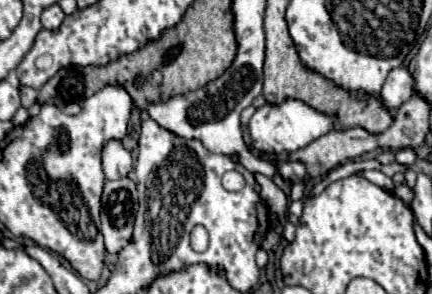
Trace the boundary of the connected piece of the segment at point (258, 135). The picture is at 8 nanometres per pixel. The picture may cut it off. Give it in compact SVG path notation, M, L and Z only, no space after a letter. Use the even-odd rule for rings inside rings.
M287 98L279 104L265 104L265 106L257 108L257 112L253 114L253 118L249 122L249 136L251 136L251 144L261 152L291 154L291 152L297 152L299 148L305 148L307 144L315 142L319 136L325 136L335 126L337 126L337 116L323 114L323 112L311 108L309 104L305 104L303 100Z

